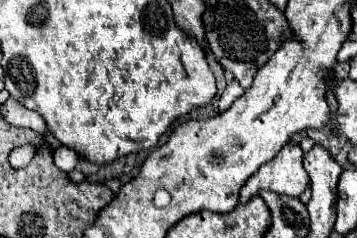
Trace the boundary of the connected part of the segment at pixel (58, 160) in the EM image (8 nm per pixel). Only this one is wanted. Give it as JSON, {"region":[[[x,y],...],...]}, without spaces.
{"region":[[[66,146],[56,148],[56,150],[52,152],[52,156],[54,156],[54,164],[56,164],[62,172],[74,170],[74,166],[82,160],[78,154],[74,154],[74,150],[70,150],[70,148],[66,148]]]}

